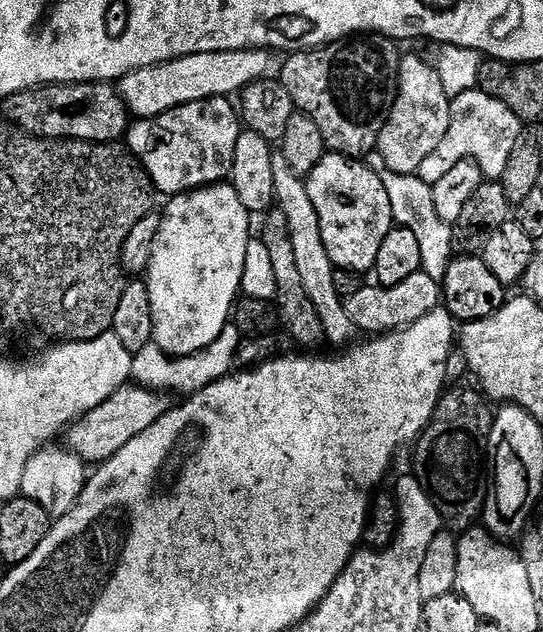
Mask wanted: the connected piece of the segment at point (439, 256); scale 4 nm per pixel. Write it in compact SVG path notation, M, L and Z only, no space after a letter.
M380 154L370 155L367 163L380 176L383 186L387 190L387 196L391 198L394 221L400 227L411 230L411 234L415 234L415 238L418 239L421 251L421 271L441 282L447 274L451 257L455 252L455 245L450 225L441 220L435 210L432 187L425 184L417 174L404 176L391 170L383 162Z

